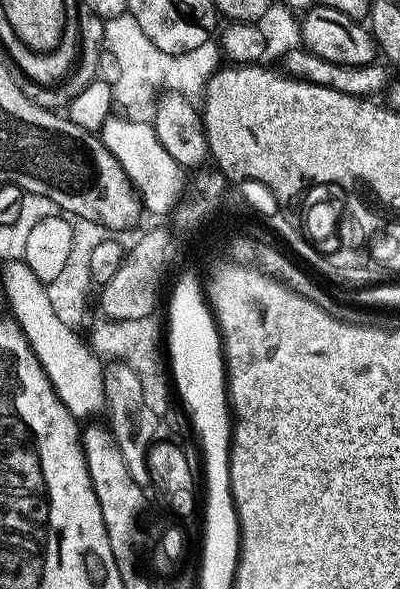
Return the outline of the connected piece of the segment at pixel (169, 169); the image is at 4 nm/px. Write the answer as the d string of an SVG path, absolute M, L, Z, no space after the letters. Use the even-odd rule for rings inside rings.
M109 116L98 131L98 136L104 141L106 149L120 159L126 176L132 179L133 186L140 193L140 201L147 213L149 210L152 214L167 215L176 209L186 190L186 170L177 164L170 152L166 152L166 148L162 148L155 125L147 121L135 122L121 116Z

